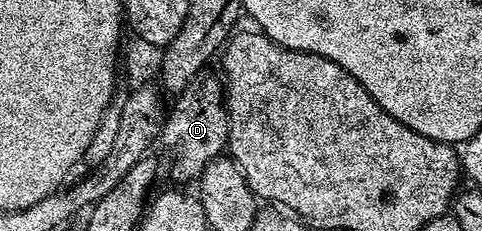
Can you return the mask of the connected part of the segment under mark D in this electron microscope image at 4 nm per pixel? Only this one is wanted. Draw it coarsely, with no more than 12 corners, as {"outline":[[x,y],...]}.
{"outline":[[219,76],[175,94],[161,144],[168,173],[195,182],[228,143]]}

